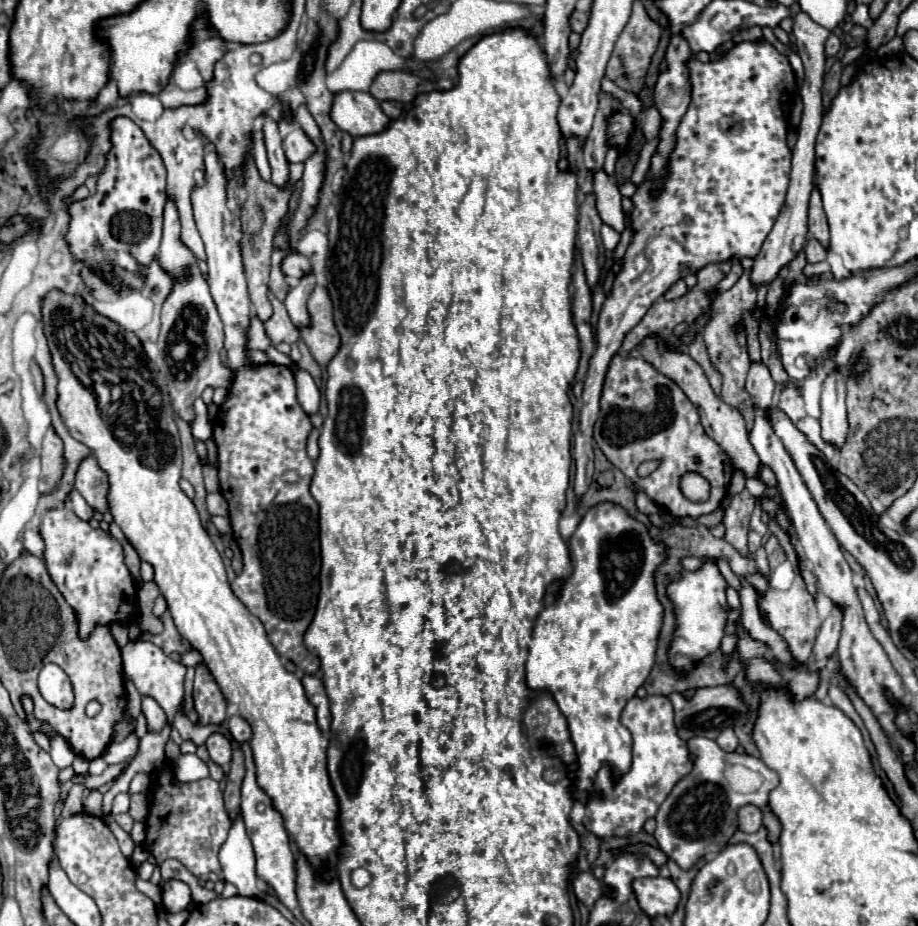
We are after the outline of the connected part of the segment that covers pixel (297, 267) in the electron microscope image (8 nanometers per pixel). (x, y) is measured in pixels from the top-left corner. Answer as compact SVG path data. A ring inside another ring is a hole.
M288 253L286 257L284 257L284 261L282 261L282 271L284 271L284 275L288 275L288 277L294 277L294 279L300 279L306 271L310 271L312 269L312 263L304 257L304 255L300 255L300 253Z

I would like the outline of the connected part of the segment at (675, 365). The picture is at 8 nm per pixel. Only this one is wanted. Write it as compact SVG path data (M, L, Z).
M646 339L640 347L642 355L646 357L646 361L650 361L662 375L670 377L686 395L688 399L692 401L692 405L698 409L700 413L700 419L702 419L702 425L708 433L710 439L714 439L722 451L730 457L730 461L734 463L734 467L738 471L742 471L746 475L746 479L760 479L760 459L756 455L756 451L752 449L750 441L748 441L748 431L746 431L746 425L744 425L744 417L740 415L740 411L728 403L724 403L710 387L702 367L688 355L688 353L682 353L682 351L670 351L664 343L656 341L656 339Z

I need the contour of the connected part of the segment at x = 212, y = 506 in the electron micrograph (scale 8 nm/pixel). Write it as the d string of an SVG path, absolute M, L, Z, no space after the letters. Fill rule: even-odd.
M208 493L206 501L208 501L208 511L212 515L228 515L228 503L220 493Z

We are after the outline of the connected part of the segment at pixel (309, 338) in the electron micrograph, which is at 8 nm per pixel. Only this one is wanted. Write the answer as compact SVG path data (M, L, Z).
M320 285L314 287L308 299L308 313L310 313L310 325L300 327L300 337L304 339L306 347L310 349L318 365L324 367L340 347L340 335L334 327L330 297L324 287Z

